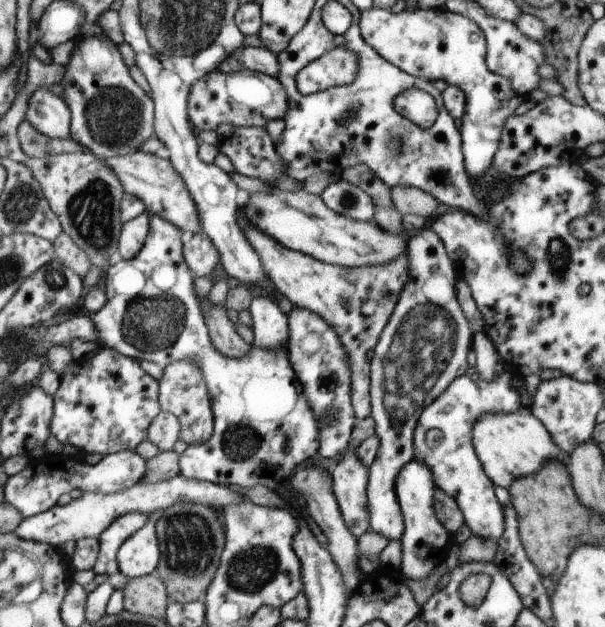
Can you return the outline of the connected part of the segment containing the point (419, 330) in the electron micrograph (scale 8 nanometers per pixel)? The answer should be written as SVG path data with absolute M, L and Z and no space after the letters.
M424 226L408 240L408 280L400 292L400 298L396 302L396 308L392 312L392 318L384 326L382 334L378 336L378 342L374 346L374 356L370 360L370 418L374 420L374 430L380 440L376 458L368 466L368 486L366 486L366 510L368 510L368 526L370 532L376 532L384 536L390 542L400 542L404 534L404 518L396 500L394 482L398 476L398 470L408 464L414 458L412 448L412 434L416 428L416 422L420 418L420 412L428 408L458 376L464 376L468 364L466 356L472 350L474 330L468 326L468 320L464 318L458 298L456 298L456 274L452 270L452 262L446 254L446 248L442 240L436 236L434 230Z

